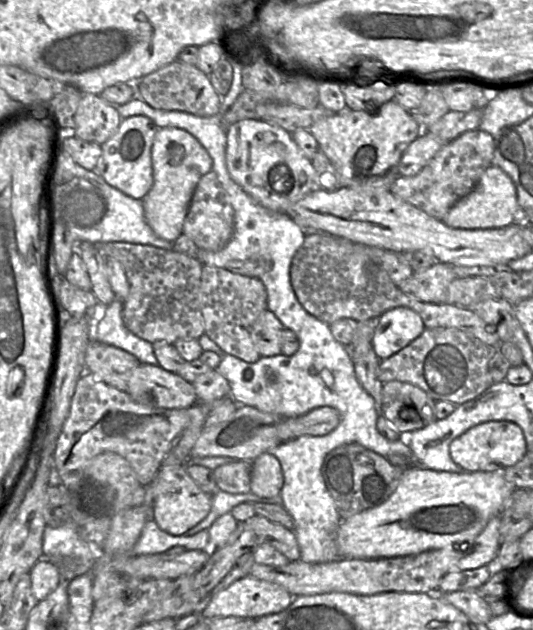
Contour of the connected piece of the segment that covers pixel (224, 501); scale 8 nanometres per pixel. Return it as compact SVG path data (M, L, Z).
M217 489L212 494L212 505L209 514L198 523L195 527L188 530L185 536L193 536L202 530L208 530L214 521L223 514L230 513L230 511L237 505L249 502L249 503L258 503L258 502L269 502L269 503L280 503L279 498L274 499L262 499L252 492L246 494L231 494Z

